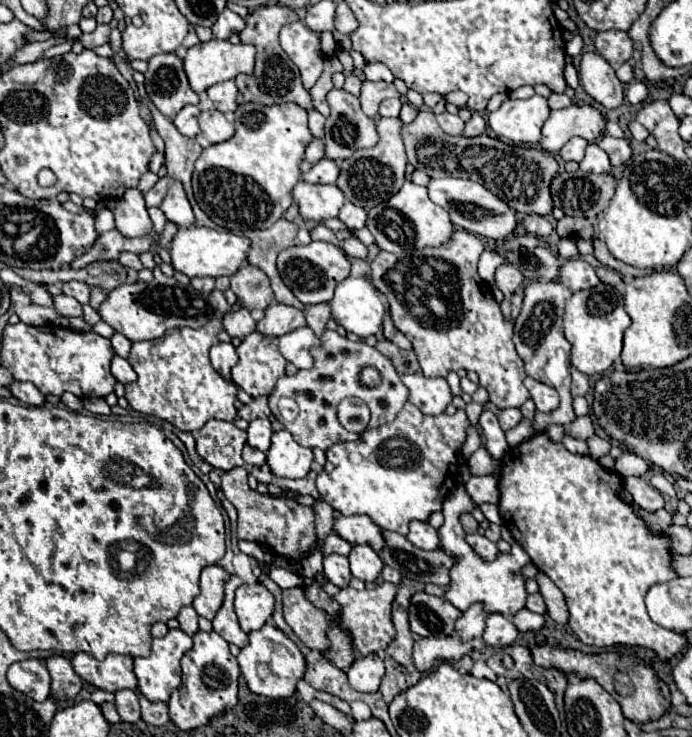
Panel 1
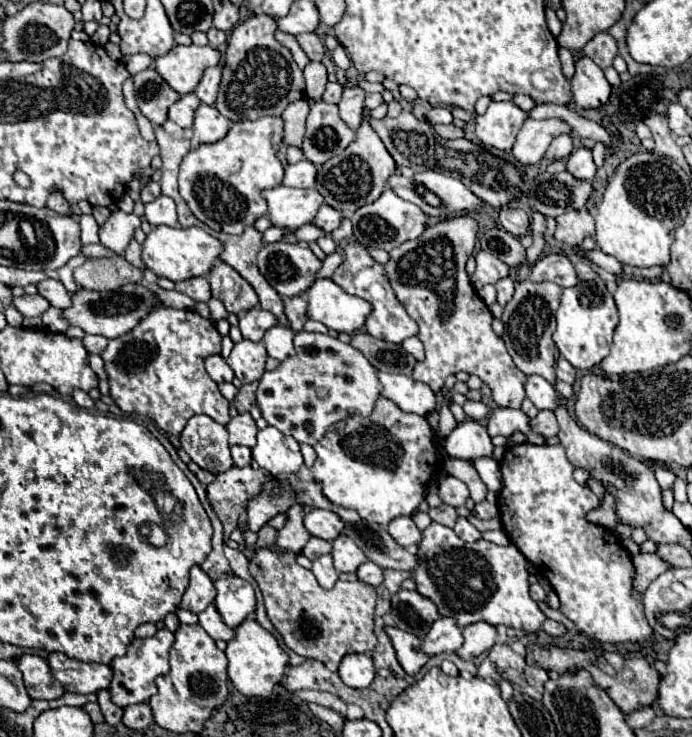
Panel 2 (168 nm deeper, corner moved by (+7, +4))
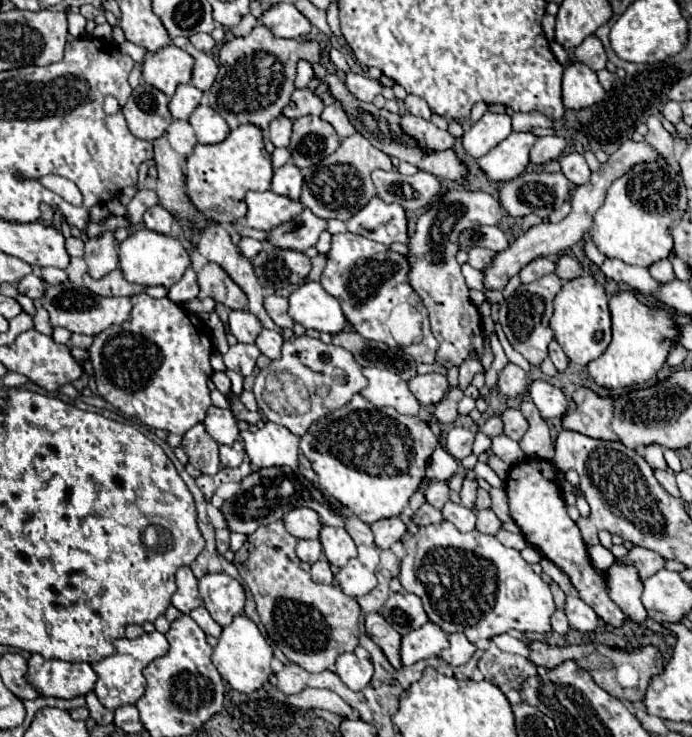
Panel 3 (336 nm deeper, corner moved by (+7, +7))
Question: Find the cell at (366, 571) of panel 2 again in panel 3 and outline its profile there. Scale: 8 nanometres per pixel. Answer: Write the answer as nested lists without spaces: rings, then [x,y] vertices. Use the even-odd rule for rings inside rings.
[[[349,559],[349,563],[345,567],[341,567],[339,573],[335,573],[335,581],[339,583],[341,591],[349,597],[367,595],[377,585],[375,573],[365,569],[359,563],[359,559]]]

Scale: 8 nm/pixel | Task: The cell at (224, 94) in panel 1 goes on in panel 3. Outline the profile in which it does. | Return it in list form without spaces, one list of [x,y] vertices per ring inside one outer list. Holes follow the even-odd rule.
[[[185,37],[179,39],[179,47],[181,47],[183,51],[187,51],[187,53],[195,59],[191,85],[197,87],[197,89],[201,89],[201,91],[209,91],[209,87],[213,85],[213,81],[215,81],[215,77],[217,77],[217,63],[215,63],[209,55],[205,55],[203,51],[197,51],[197,49],[189,43],[189,39],[185,39]]]

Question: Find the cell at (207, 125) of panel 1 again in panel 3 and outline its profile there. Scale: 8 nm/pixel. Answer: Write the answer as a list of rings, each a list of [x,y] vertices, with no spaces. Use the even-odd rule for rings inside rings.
[[[199,105],[191,113],[189,123],[193,125],[199,143],[215,145],[215,143],[221,143],[229,135],[229,125],[225,123],[225,119],[207,105]]]

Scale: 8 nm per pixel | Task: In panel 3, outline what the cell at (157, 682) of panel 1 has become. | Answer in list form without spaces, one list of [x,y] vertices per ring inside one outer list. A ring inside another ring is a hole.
[[[153,631],[153,633],[143,633],[137,639],[115,639],[113,641],[115,653],[93,663],[93,671],[97,673],[97,683],[93,687],[93,693],[97,695],[97,699],[101,701],[103,707],[107,709],[117,709],[121,705],[133,705],[145,691],[145,677],[143,677],[143,669],[157,657],[165,655],[169,649],[169,643],[165,639],[163,633]]]

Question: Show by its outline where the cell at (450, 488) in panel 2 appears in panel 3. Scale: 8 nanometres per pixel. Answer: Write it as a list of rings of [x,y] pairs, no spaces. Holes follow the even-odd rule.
[[[433,481],[425,491],[425,501],[437,509],[443,509],[447,499],[449,499],[449,487],[445,481]]]

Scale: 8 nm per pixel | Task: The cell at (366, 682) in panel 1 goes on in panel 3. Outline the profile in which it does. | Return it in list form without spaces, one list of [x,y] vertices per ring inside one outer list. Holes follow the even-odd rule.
[[[343,653],[337,657],[335,673],[349,689],[361,691],[373,677],[373,665],[369,659],[359,659],[355,653]]]

